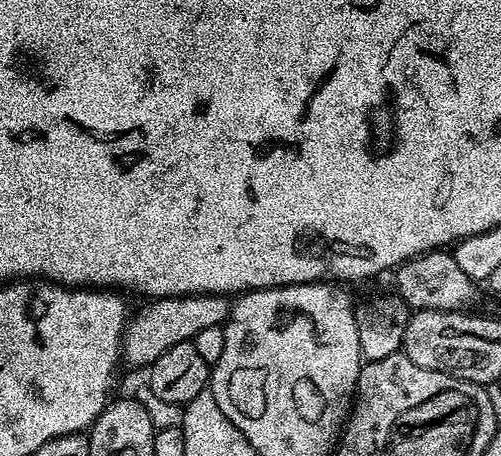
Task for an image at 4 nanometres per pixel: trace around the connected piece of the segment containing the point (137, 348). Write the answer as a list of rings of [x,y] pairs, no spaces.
[[[164,296],[151,299],[134,318],[127,323],[122,333],[122,354],[125,363],[134,368],[145,369],[154,364],[160,354],[185,340],[193,341],[200,330],[208,326],[225,325],[230,319],[231,301],[224,296]]]

